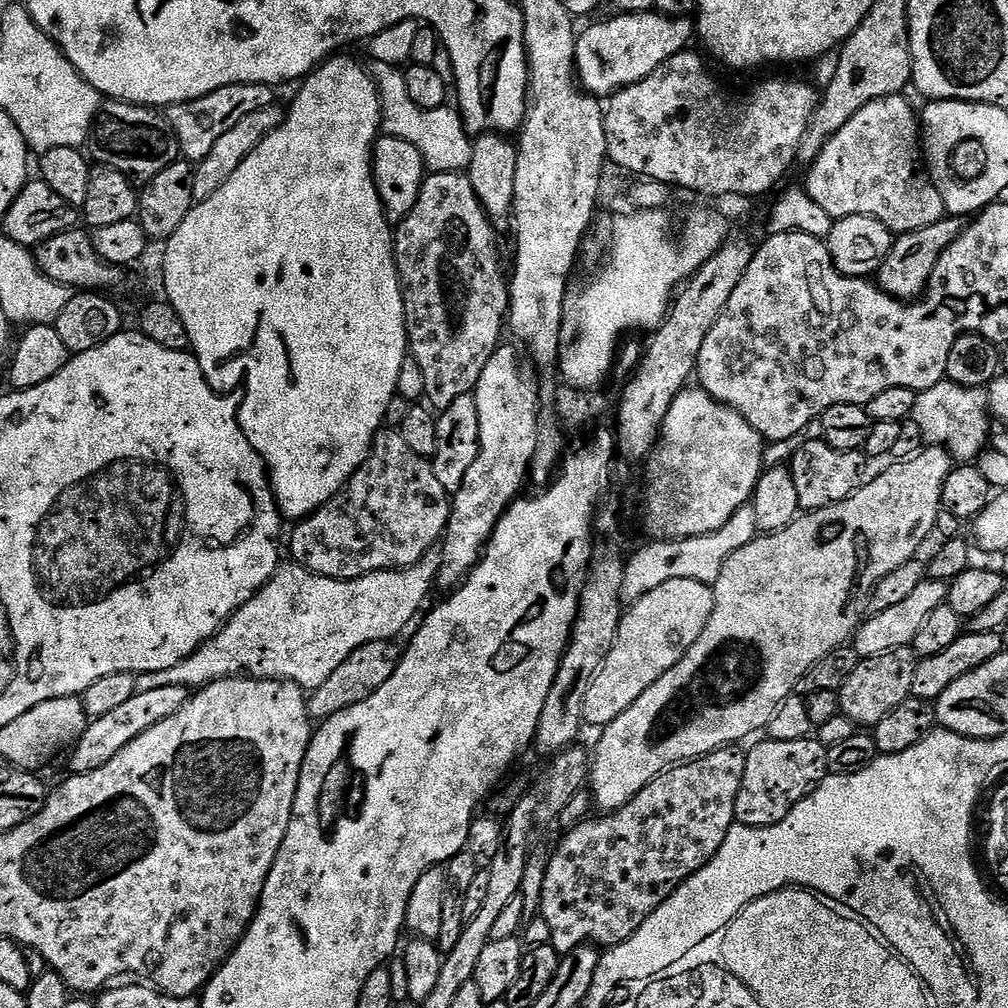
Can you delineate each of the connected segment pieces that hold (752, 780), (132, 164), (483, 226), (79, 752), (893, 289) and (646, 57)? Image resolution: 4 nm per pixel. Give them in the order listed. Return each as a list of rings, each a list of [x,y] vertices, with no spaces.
[[[767,738],[761,739],[761,744],[756,744],[752,749],[747,749],[744,758],[744,773],[736,799],[735,823],[745,824],[751,828],[765,828],[774,826],[798,806],[798,802],[805,800],[813,790],[829,775],[828,749],[823,748],[815,738],[799,740],[798,742],[778,742]]]
[[[122,100],[101,103],[96,122],[88,133],[86,148],[91,159],[97,165],[126,174],[128,180],[140,186],[152,180],[154,174],[162,174],[166,166],[181,159],[180,143],[167,119],[156,112],[159,111],[142,104],[126,104]]]
[[[434,172],[425,175],[424,185],[418,194],[418,202],[414,202],[414,210],[405,220],[399,221],[394,228],[394,251],[396,253],[396,269],[400,275],[400,286],[404,290],[404,321],[408,331],[408,346],[411,359],[422,366],[422,374],[426,377],[424,395],[427,403],[433,409],[442,410],[454,402],[454,398],[469,395],[475,389],[478,378],[482,378],[482,370],[486,370],[486,362],[501,347],[500,335],[506,332],[506,317],[508,315],[508,286],[506,272],[500,269],[500,248],[496,245],[497,229],[492,227],[480,199],[474,194],[474,186],[468,181],[467,175],[458,172]]]
[[[158,686],[158,690],[146,690],[136,692],[134,698],[129,698],[122,706],[117,706],[111,714],[102,714],[95,717],[89,723],[80,739],[76,741],[71,749],[72,769],[77,776],[84,776],[87,772],[98,770],[122,750],[122,746],[130,746],[138,734],[150,730],[150,726],[158,726],[170,714],[174,714],[188,700],[189,689],[179,688],[178,686]]]
[[[945,218],[922,230],[899,233],[893,239],[890,254],[886,254],[886,262],[882,262],[882,266],[874,274],[875,283],[896,300],[912,302],[923,296],[934,274],[934,266],[938,266],[938,258],[942,258],[954,238],[963,232],[964,226],[963,219]]]
[[[651,12],[612,14],[609,20],[600,20],[581,31],[576,37],[575,77],[580,88],[597,98],[607,98],[613,92],[634,82],[642,82],[662,62],[685,51],[694,40],[694,24],[688,16],[663,16]]]

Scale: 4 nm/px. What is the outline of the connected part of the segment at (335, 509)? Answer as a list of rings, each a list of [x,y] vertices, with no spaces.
[[[381,430],[372,439],[366,462],[362,462],[342,491],[293,527],[296,529],[292,532],[291,559],[314,574],[335,580],[353,580],[371,572],[409,568],[441,543],[451,513],[450,493],[438,483],[431,459],[414,454],[414,450],[406,446],[400,431]]]

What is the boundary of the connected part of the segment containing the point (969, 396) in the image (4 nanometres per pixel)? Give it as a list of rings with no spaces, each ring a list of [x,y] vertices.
[[[945,378],[939,384],[927,388],[925,392],[916,393],[910,419],[918,422],[925,445],[945,448],[953,461],[975,461],[976,457],[989,447],[990,413],[985,389],[958,386]]]

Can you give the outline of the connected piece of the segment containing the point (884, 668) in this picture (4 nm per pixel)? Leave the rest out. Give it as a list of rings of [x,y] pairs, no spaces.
[[[911,647],[899,648],[869,660],[861,660],[859,666],[846,678],[840,687],[840,715],[850,718],[857,726],[874,726],[894,710],[894,706],[902,706],[912,696],[914,686],[914,670],[917,655]]]

